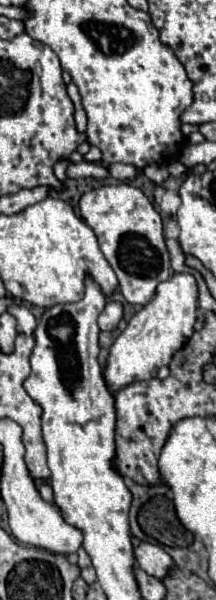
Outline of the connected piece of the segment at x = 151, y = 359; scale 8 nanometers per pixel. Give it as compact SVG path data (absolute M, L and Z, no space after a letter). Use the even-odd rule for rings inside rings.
M174 274L170 280L162 282L156 290L154 300L132 316L126 330L110 346L108 360L102 368L102 376L108 390L114 394L132 382L150 380L158 374L160 366L168 366L170 358L192 336L196 310L198 310L198 288L196 280L190 274Z

